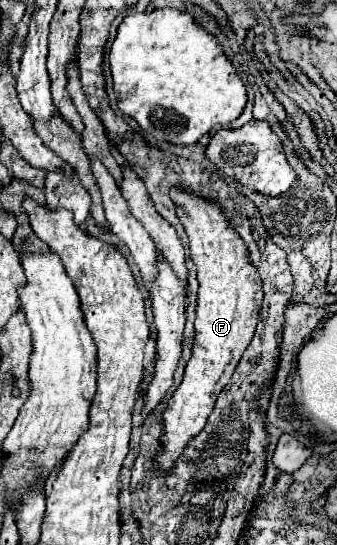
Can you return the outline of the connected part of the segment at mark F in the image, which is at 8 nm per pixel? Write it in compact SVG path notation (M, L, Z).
M172 190L172 200L178 204L178 216L180 216L180 222L188 234L188 240L190 240L190 258L196 264L200 288L198 288L198 306L196 306L196 320L194 320L196 336L194 336L194 346L192 346L192 358L186 364L182 384L172 394L168 408L162 414L162 418L164 418L164 436L162 436L164 452L158 456L158 466L164 470L172 468L174 460L186 448L188 440L194 438L204 428L220 390L230 380L236 364L240 362L242 352L246 350L246 346L248 346L248 342L256 330L258 310L262 306L262 296L264 296L262 294L262 280L260 280L256 268L250 264L246 244L228 226L228 220L222 214L220 206L206 202L202 198L196 198L192 194L186 194L184 190Z

